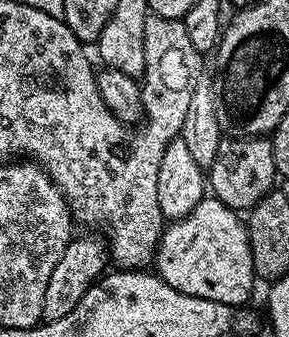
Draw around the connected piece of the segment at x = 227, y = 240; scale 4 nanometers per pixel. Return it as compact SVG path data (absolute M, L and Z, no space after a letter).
M202 199L182 221L174 221L161 234L161 242L157 244L155 258L156 272L175 291L183 291L183 295L195 295L199 299L211 299L215 303L227 303L234 307L241 307L253 293L253 259L251 257L251 243L246 222L239 218L238 210L229 209L222 201L216 199Z

